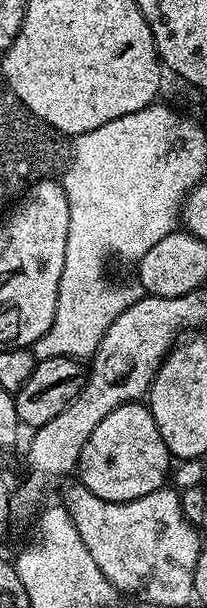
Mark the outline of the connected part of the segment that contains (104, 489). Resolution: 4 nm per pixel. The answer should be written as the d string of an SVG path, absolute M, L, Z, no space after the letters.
M142 401L126 402L113 408L113 412L93 428L79 457L77 478L101 500L128 502L160 489L166 478L168 481L172 462L161 432L157 432L157 420L153 420L150 405Z

